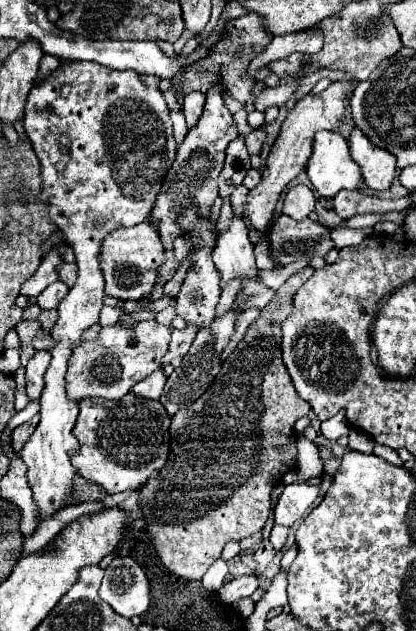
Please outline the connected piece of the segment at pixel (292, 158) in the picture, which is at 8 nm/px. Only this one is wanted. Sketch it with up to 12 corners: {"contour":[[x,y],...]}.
{"contour":[[351,82],[289,110],[245,216],[265,234],[279,194],[307,166],[315,132],[347,118]]}

